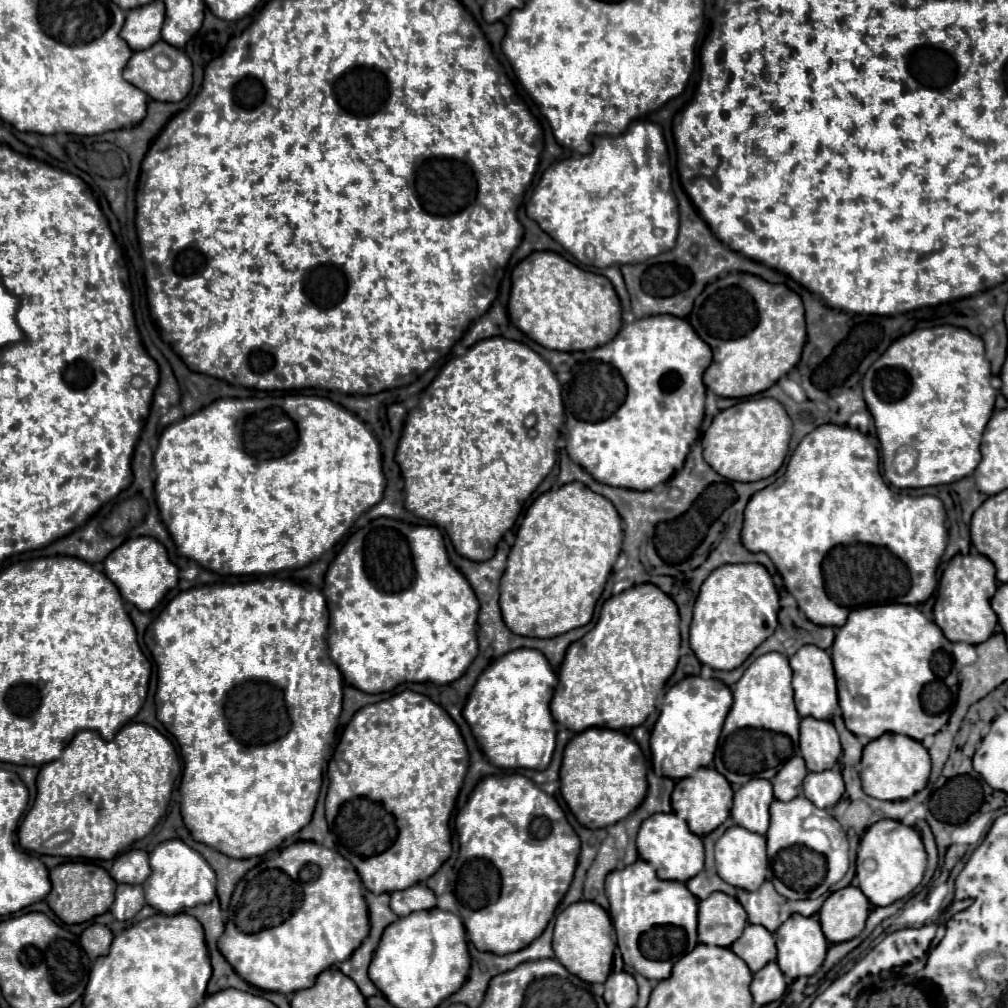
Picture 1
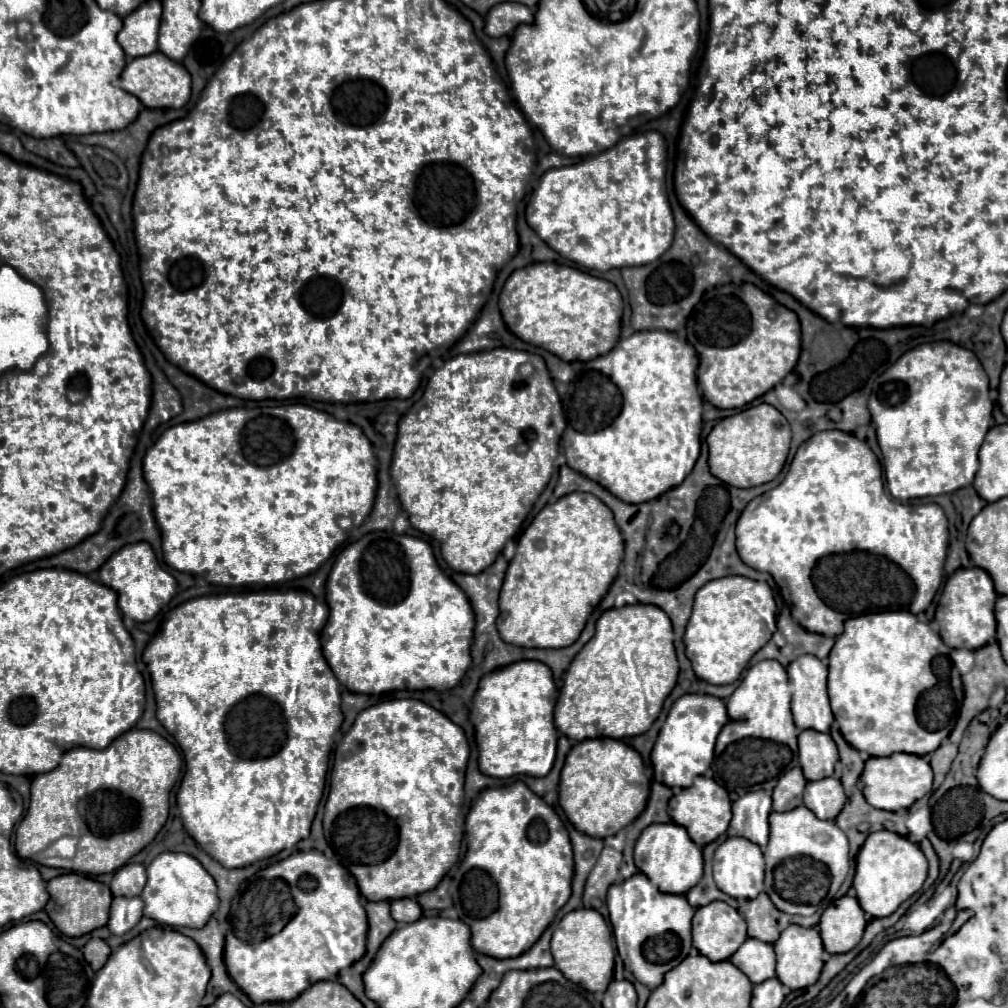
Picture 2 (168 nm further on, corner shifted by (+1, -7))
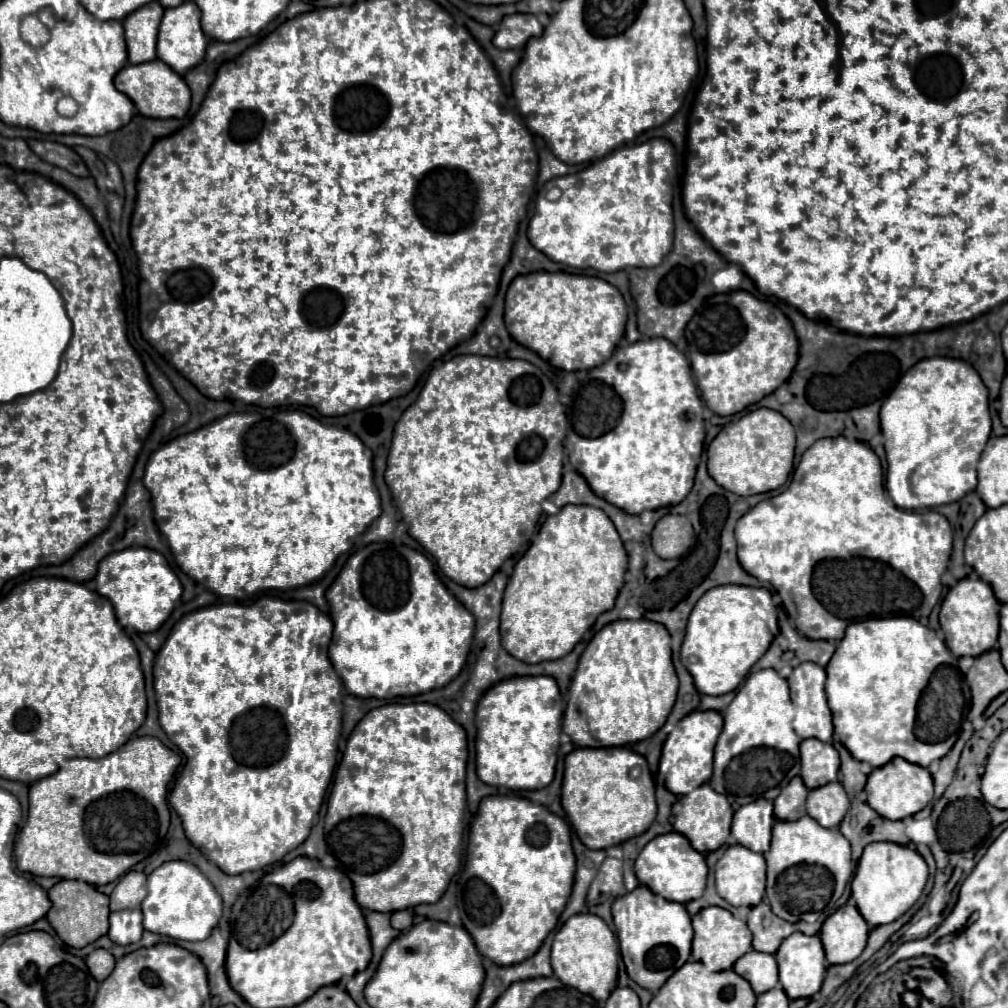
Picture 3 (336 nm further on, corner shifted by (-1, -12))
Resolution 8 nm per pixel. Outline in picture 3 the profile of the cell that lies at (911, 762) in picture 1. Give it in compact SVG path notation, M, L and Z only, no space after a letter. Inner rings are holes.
M893 758L881 768L875 768L865 784L867 804L887 820L903 820L923 810L933 798L933 778L927 768L915 766L903 758Z

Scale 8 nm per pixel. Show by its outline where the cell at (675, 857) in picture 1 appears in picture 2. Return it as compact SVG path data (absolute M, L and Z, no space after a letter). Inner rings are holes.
M655 823L641 833L635 845L635 865L663 893L685 895L703 877L701 847L689 839L685 827L675 823Z

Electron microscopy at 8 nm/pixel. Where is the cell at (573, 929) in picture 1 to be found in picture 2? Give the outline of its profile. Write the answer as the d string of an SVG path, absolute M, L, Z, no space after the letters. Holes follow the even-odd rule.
M575 909L567 913L553 931L551 953L555 959L555 967L569 981L581 985L587 991L593 993L605 991L613 979L613 959L615 959L613 933L603 915L595 909Z

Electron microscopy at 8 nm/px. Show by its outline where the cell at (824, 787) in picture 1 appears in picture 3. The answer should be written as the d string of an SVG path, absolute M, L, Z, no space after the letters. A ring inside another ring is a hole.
M829 782L807 796L807 814L825 828L835 828L843 820L849 808L849 798L839 782Z

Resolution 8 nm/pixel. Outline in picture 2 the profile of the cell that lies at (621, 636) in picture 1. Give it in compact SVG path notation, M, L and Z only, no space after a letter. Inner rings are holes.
M627 605L621 609L605 611L597 621L597 631L593 639L577 653L571 661L563 689L555 707L555 725L573 741L611 737L623 739L649 731L653 721L663 709L663 701L677 683L677 657L673 647L673 627L665 611L655 605Z

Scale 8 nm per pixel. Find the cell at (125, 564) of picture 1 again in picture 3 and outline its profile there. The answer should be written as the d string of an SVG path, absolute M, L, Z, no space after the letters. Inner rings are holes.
M139 546L105 556L99 562L95 584L97 592L111 600L119 624L131 626L137 632L155 632L169 618L181 596L181 582L165 558L155 550Z

